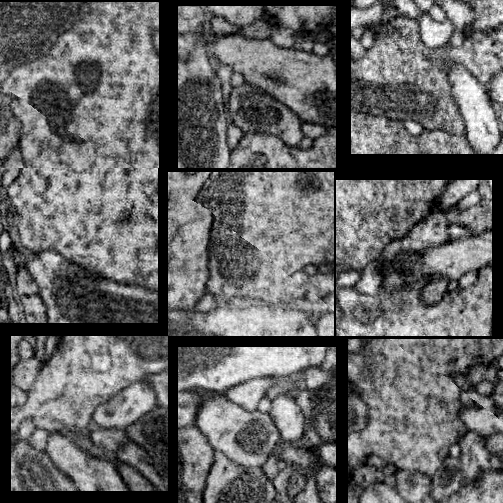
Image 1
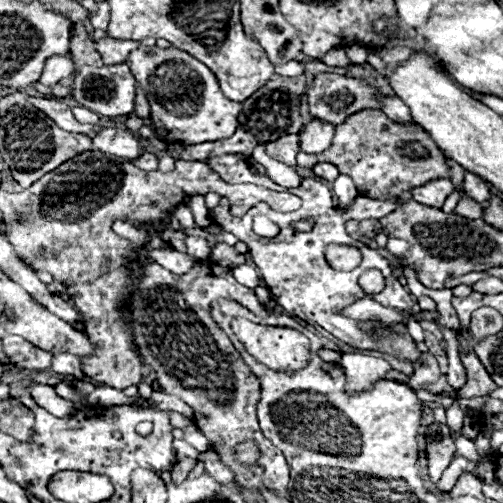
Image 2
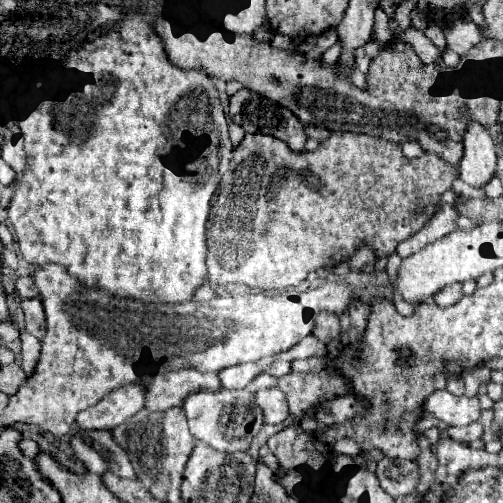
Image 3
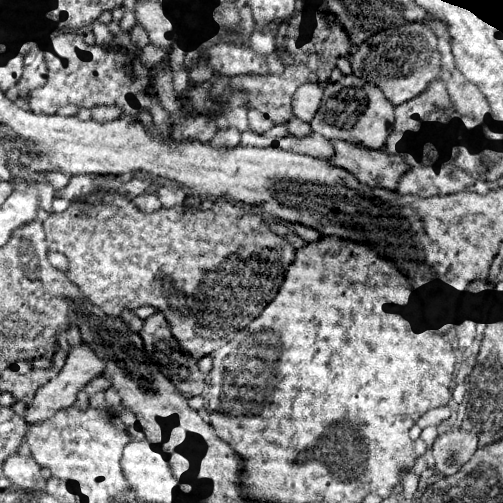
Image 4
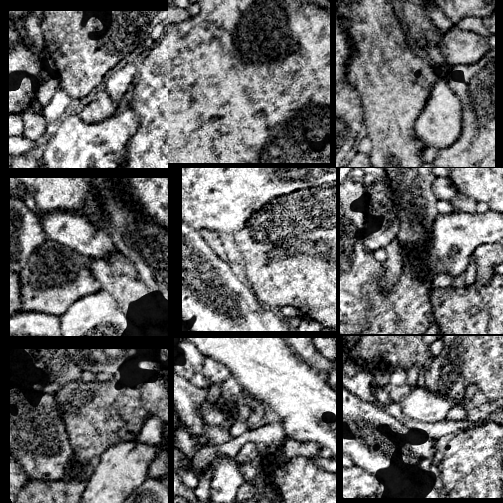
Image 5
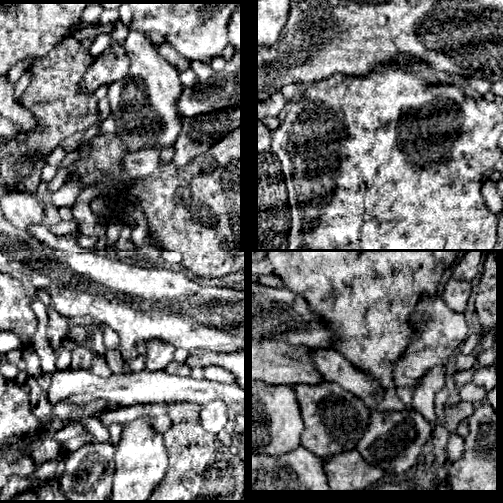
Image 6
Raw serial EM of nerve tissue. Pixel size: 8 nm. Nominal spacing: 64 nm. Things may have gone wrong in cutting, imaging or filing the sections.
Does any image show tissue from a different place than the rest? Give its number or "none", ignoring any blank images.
2

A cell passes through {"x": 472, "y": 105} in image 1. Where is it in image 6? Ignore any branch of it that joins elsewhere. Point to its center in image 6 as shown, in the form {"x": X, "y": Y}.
{"x": 19, "y": 209}

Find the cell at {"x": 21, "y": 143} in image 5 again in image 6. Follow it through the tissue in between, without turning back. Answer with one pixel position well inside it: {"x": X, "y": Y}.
{"x": 469, "y": 392}

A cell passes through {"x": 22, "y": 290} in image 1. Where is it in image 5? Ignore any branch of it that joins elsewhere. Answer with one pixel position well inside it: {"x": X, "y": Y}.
{"x": 117, "y": 86}

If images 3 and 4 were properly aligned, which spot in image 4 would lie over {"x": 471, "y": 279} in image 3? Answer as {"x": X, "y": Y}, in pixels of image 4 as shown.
{"x": 73, "y": 121}

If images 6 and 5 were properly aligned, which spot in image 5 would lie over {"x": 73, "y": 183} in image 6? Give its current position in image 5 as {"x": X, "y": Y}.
{"x": 405, "y": 351}

